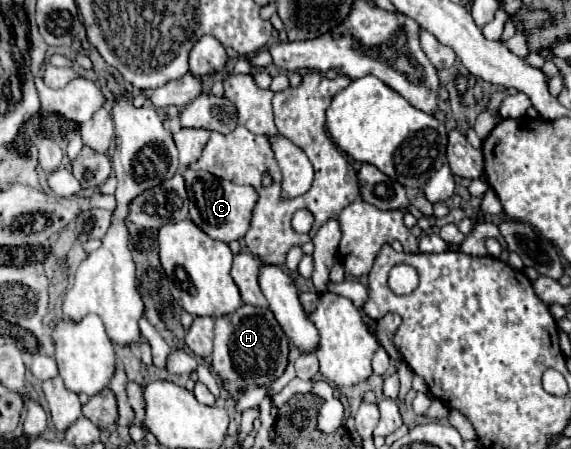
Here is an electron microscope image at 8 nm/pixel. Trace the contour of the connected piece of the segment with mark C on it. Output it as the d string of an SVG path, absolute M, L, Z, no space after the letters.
M184 169L184 181L186 181L186 191L190 199L190 219L212 239L230 243L234 239L242 239L250 227L250 215L252 207L258 199L256 191L252 187L242 187L232 181L224 181L208 171L198 171L198 169Z

